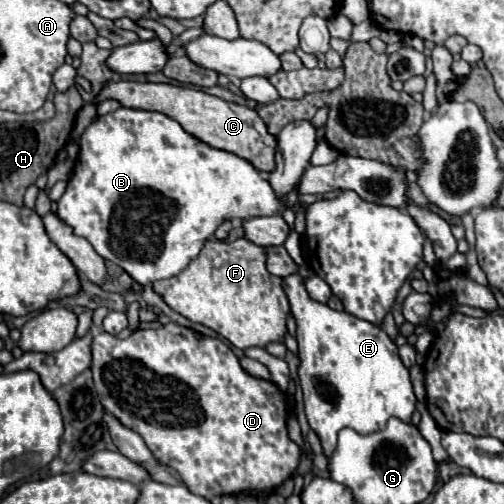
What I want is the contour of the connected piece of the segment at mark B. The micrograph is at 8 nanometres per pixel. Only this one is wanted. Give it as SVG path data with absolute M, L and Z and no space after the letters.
M119 107L117 111L113 113L107 113L107 115L101 115L97 117L87 129L85 133L81 135L79 139L79 157L77 157L77 163L75 163L75 169L73 169L73 175L71 179L67 181L67 189L63 193L63 197L59 199L59 217L65 225L69 225L73 229L75 235L87 239L93 249L107 261L123 267L133 281L141 283L141 285L151 285L153 281L157 279L167 279L167 277L175 277L179 275L193 257L199 255L199 251L203 249L205 241L213 237L215 229L223 223L223 221L233 221L233 219L239 219L239 221L249 221L253 217L267 217L267 215L277 215L281 211L287 209L287 201L283 197L279 197L273 189L271 189L271 183L263 177L263 173L259 169L255 169L247 159L235 155L235 153L229 153L229 151L223 151L223 149L215 149L207 143L203 143L201 139L197 139L195 135L187 133L175 119L163 115L163 113L153 113L153 111L139 111L139 109L129 109L129 107Z

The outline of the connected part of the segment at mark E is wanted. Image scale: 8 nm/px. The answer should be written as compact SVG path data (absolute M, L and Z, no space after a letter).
M295 273L283 279L283 289L291 303L291 313L297 321L297 343L299 343L299 383L303 389L303 405L305 415L309 421L309 427L319 435L323 453L327 457L333 455L337 447L337 433L343 427L351 427L357 433L375 433L381 431L389 417L399 417L405 423L411 423L411 417L415 413L417 397L413 393L411 377L407 367L401 363L401 357L397 353L397 345L391 341L391 337L379 327L365 319L359 319L355 315L349 315L347 311L335 311L325 303L313 301L303 285L303 279Z

